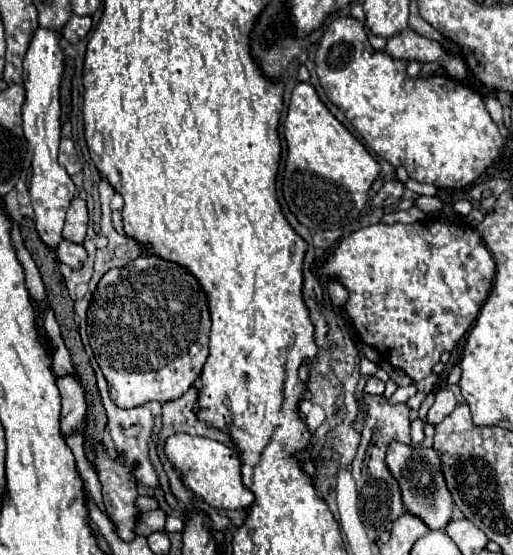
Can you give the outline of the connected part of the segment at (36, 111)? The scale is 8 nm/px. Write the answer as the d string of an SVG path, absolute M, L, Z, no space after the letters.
M39 27L23 59L23 85L25 85L23 131L33 151L33 161L31 161L33 177L31 177L29 193L35 209L37 233L53 249L63 239L61 229L65 223L65 211L75 197L75 183L71 181L69 173L57 163L59 141L61 141L61 107L59 107L61 73L63 73L63 51L59 47L59 33Z

